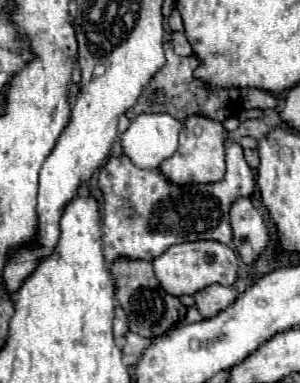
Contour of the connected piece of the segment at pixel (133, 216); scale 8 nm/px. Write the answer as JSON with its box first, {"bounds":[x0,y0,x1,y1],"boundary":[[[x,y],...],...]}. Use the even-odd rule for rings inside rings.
{"bounds":[98,143,254,263],"boundary":[[[238,143],[226,147],[224,179],[204,185],[176,185],[164,177],[160,169],[140,169],[132,165],[126,155],[110,155],[98,177],[98,185],[104,193],[102,245],[106,263],[112,263],[116,257],[152,261],[168,247],[186,241],[214,239],[230,245],[230,207],[238,197],[250,197],[254,183],[254,173],[244,161],[242,147]]]}

